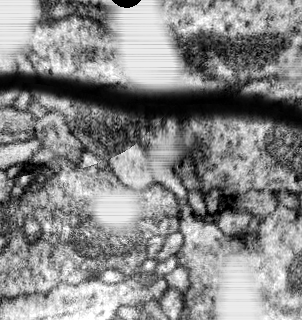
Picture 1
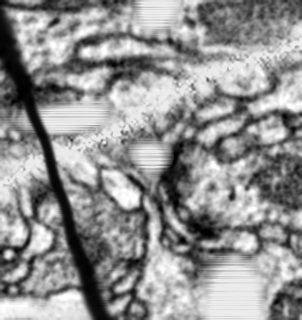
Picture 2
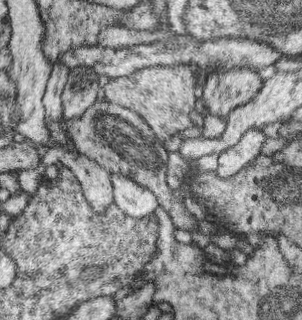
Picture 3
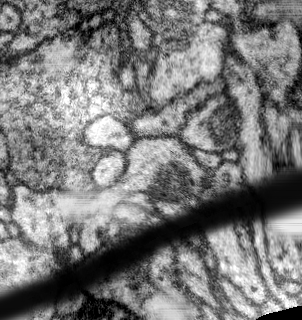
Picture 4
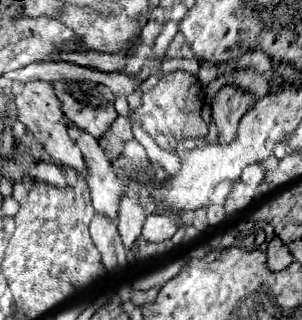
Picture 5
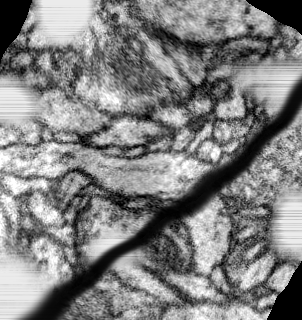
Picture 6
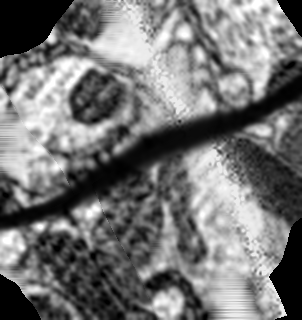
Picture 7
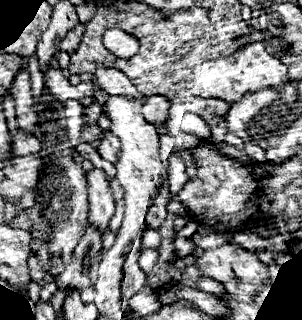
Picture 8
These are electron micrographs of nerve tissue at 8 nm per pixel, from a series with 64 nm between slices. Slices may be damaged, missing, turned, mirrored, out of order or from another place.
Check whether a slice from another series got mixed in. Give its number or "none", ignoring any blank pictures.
7

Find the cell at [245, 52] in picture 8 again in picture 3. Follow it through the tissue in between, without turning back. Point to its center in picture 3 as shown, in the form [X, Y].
[28, 31]

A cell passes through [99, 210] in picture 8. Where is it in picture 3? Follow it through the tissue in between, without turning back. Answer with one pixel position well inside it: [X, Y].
[231, 161]

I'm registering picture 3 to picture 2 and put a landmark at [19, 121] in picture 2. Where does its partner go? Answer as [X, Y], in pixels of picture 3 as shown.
[27, 122]

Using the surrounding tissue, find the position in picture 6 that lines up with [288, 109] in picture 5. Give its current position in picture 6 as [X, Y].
[9, 159]

